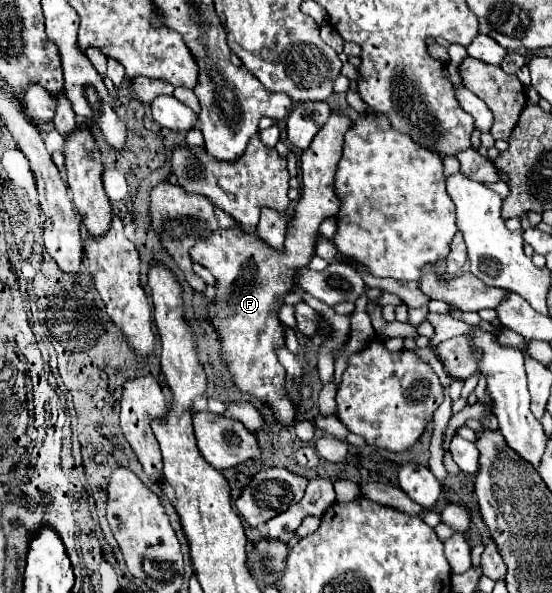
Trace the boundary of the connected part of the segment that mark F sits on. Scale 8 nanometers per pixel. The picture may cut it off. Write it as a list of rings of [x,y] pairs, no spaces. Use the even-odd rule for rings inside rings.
[[[331,113],[327,125],[319,129],[315,141],[301,155],[301,183],[303,195],[295,207],[291,225],[287,227],[285,253],[277,253],[267,247],[255,233],[243,233],[241,229],[217,229],[209,239],[195,245],[189,253],[191,259],[207,267],[217,279],[217,299],[207,303],[207,317],[213,319],[223,339],[223,363],[233,373],[233,383],[241,391],[257,395],[269,403],[281,423],[291,423],[295,409],[283,391],[285,369],[275,355],[275,347],[283,345],[283,329],[277,317],[277,309],[283,303],[283,295],[295,285],[295,273],[309,265],[315,247],[315,233],[325,217],[333,217],[339,211],[339,195],[335,193],[335,171],[341,159],[343,137],[353,127],[349,117]]]

